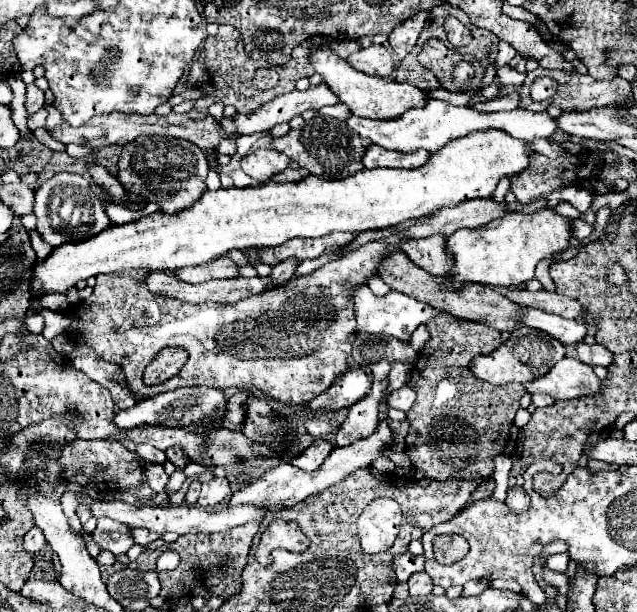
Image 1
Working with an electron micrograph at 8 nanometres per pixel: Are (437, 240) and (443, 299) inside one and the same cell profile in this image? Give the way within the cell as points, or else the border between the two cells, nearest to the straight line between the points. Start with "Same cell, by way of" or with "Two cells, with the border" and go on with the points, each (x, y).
Two cells, with the border (401, 249), (415, 265), (424, 269), (427, 273), (434, 276), (450, 277)

